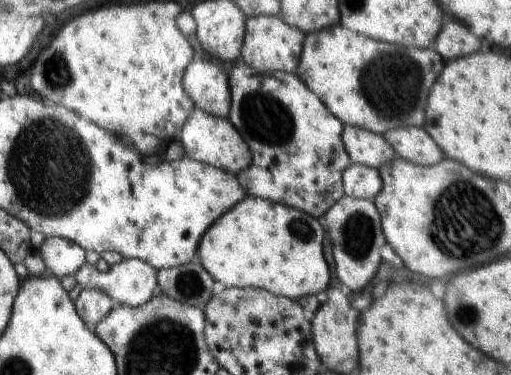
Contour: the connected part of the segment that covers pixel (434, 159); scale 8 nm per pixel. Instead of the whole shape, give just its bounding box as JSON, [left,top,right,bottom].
[382,126,445,166]

